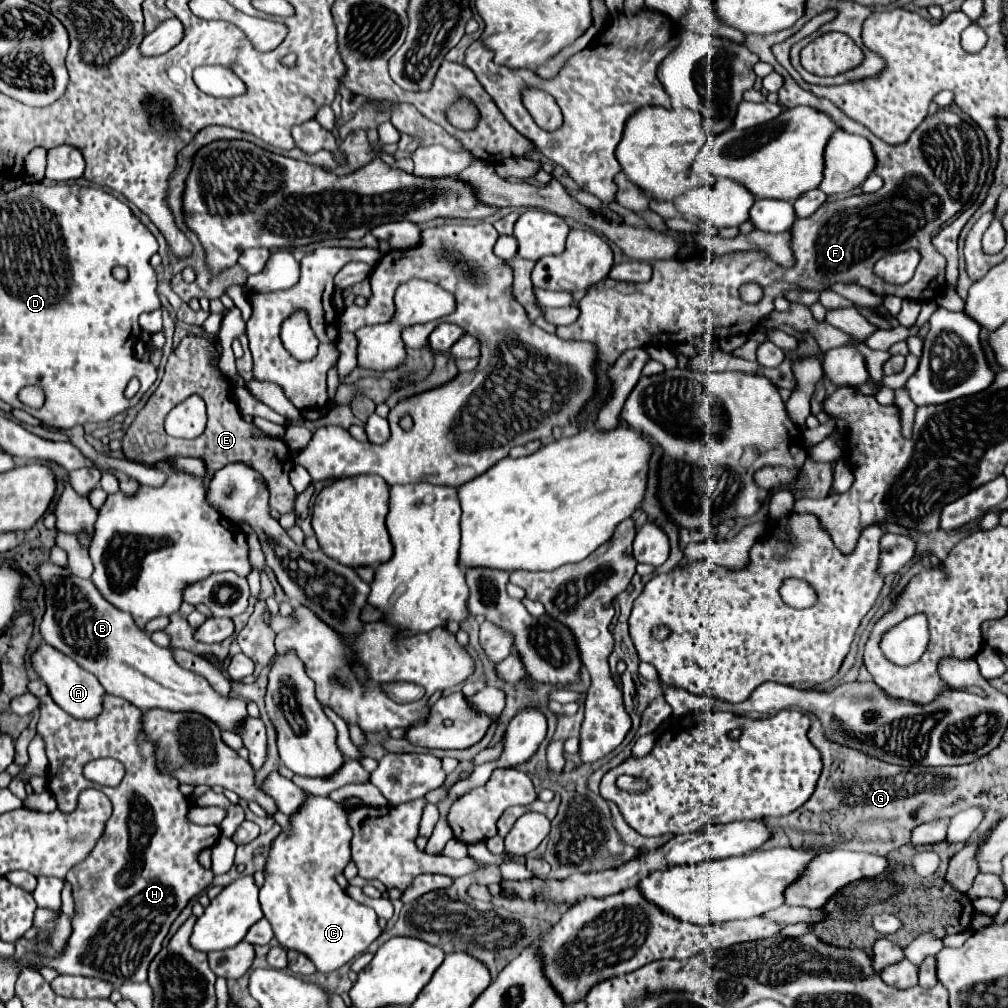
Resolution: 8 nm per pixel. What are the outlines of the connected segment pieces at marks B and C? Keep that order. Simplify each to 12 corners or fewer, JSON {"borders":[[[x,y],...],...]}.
{"borders":[[[41,564],[51,644],[141,712],[241,732],[221,696],[91,580]],[[309,794],[269,850],[259,902],[283,948],[333,972],[375,912],[335,882],[345,808]]]}

